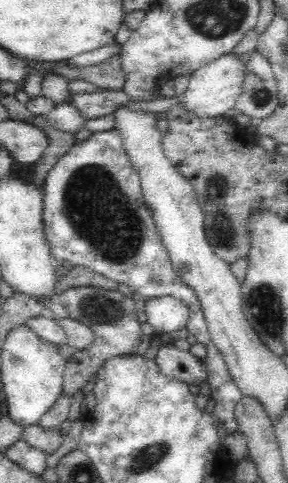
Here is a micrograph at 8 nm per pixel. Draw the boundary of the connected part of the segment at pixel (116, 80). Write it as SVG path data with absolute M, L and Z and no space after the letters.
M120 51L110 54L102 62L84 68L66 68L60 66L58 73L64 73L68 80L83 79L92 82L99 88L124 89L126 82L130 80L130 73L122 65Z

